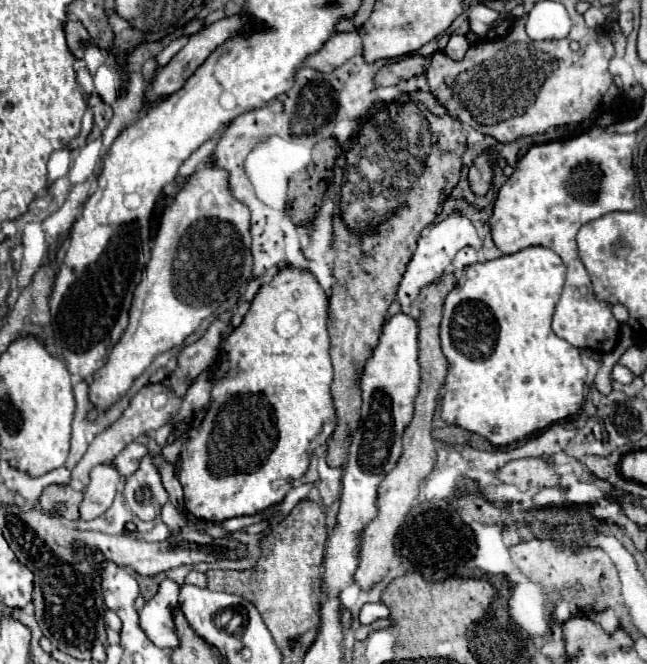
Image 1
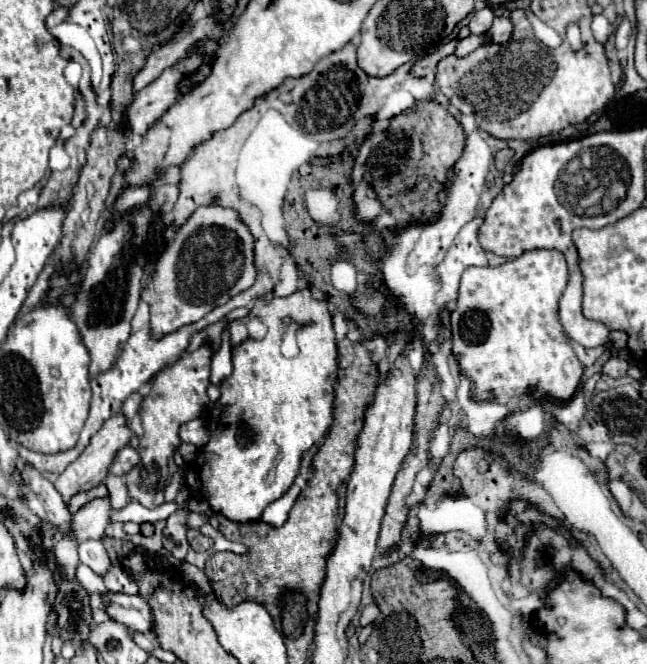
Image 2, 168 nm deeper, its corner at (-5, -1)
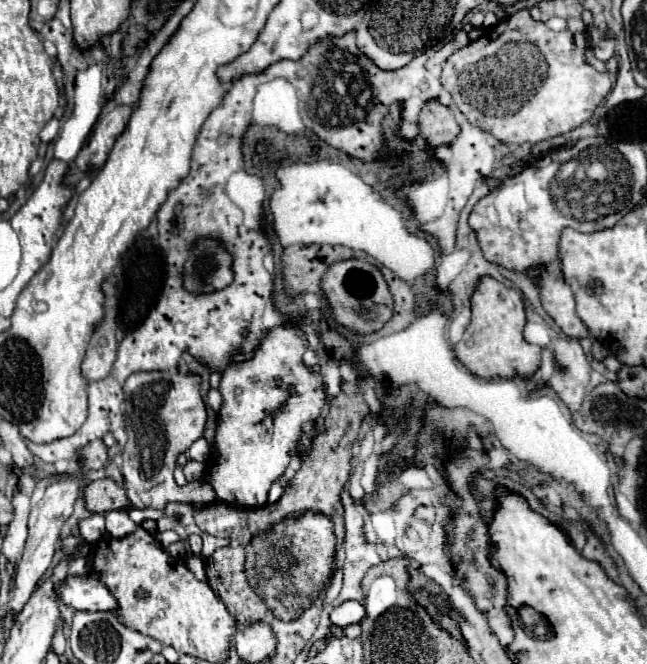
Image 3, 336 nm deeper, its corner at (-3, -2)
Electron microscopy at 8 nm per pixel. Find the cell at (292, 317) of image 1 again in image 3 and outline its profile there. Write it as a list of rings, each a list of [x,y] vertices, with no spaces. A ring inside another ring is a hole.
[[[296,324],[276,326],[252,358],[260,362],[256,370],[246,370],[246,364],[238,364],[232,368],[232,376],[230,372],[222,374],[218,390],[224,402],[218,412],[216,452],[202,480],[210,482],[218,500],[226,504],[264,504],[272,482],[286,470],[298,448],[302,424],[320,416],[326,400],[320,368],[316,366],[310,372],[302,362],[296,362],[296,354],[304,352],[304,346],[298,344],[296,330]]]

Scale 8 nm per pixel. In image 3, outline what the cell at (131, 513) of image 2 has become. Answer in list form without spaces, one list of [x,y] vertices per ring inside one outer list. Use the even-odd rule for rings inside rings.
[[[96,514],[92,518],[78,522],[78,532],[86,542],[98,542],[100,534],[104,534],[104,516]]]

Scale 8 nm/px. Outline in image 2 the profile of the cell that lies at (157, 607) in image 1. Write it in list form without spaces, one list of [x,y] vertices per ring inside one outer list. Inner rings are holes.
[[[110,593],[104,599],[106,613],[126,625],[128,629],[140,631],[140,633],[152,633],[154,631],[154,615],[148,605],[148,601],[140,595],[124,595],[124,593]]]

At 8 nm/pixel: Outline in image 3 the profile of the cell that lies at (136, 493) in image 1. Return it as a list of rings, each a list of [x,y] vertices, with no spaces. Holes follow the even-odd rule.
[[[136,372],[124,384],[124,396],[128,400],[126,412],[126,430],[128,442],[122,452],[122,474],[124,474],[124,488],[128,500],[134,508],[148,508],[163,510],[170,502],[188,504],[210,504],[216,500],[212,486],[204,481],[193,481],[179,486],[174,479],[174,469],[180,452],[186,452],[198,438],[202,438],[204,424],[206,424],[206,408],[200,396],[200,376],[196,374],[172,374],[172,372]]]

